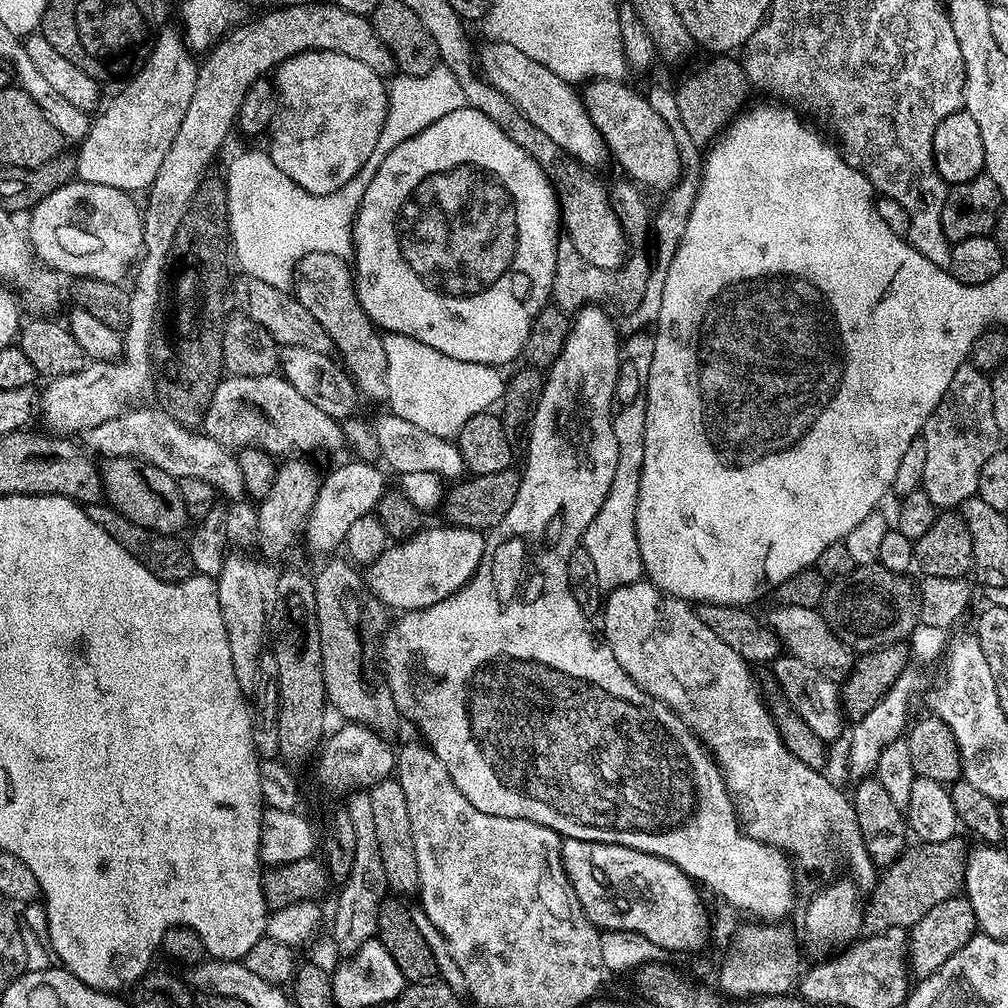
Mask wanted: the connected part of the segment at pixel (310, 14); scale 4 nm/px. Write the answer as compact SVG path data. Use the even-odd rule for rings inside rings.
M334 2L292 4L289 8L266 13L260 21L249 19L203 57L199 65L200 73L194 98L190 98L190 106L186 106L186 118L182 118L182 126L178 126L178 134L174 134L174 142L170 142L170 150L166 158L162 158L162 166L158 166L158 174L152 187L146 192L148 208L146 204L146 211L143 213L143 253L148 255L148 260L143 260L140 279L132 280L130 284L130 318L123 333L122 358L88 362L79 372L47 383L50 385L40 394L40 414L52 427L49 429L62 434L74 430L80 432L153 403L156 394L152 363L154 349L148 332L152 325L161 264L164 262L168 243L174 242L178 226L182 222L182 214L186 214L190 198L194 198L194 190L198 190L200 181L209 171L208 163L219 154L228 131L237 123L242 100L251 84L267 77L286 58L300 52L318 50L350 54L350 58L366 62L370 70L382 77L387 77L388 71L393 71L394 68L392 52L382 42L371 19L339 8Z

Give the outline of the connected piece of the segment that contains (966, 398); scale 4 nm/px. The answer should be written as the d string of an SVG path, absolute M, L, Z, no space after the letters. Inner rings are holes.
M965 362L954 374L954 382L942 394L942 402L924 424L922 439L926 446L926 470L922 490L934 502L937 510L956 510L978 493L978 474L995 452L1001 451L1002 441L998 422L994 422L992 381L971 363Z

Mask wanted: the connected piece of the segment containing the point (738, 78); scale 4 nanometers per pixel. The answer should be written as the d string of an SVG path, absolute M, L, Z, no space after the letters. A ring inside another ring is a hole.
M716 54L708 59L712 60L706 61L701 68L694 69L689 76L682 77L680 85L675 85L674 88L678 114L682 114L682 122L697 146L715 141L722 129L732 123L737 113L745 107L744 99L748 96L748 88L750 89L750 81L739 59L728 54Z

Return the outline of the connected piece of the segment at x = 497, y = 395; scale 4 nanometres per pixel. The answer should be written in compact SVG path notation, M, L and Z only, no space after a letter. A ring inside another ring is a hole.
M389 335L384 341L386 350L386 382L388 383L387 407L391 415L403 420L404 424L413 424L418 430L427 430L430 434L438 434L442 438L452 440L459 437L462 426L474 414L487 412L499 405L504 398L506 376L499 367L478 362L464 362L434 350L434 346L426 346L409 336Z

